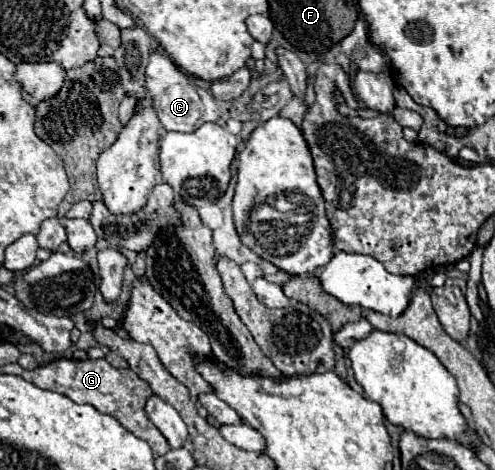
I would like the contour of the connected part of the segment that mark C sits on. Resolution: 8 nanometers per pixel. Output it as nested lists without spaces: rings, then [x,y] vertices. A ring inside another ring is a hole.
[[[153,52],[145,76],[147,76],[147,92],[153,100],[153,108],[155,108],[155,112],[157,112],[165,130],[195,132],[201,124],[217,122],[217,118],[221,116],[215,98],[209,92],[203,92],[203,90],[199,92],[191,84],[189,76],[185,76],[167,56]]]

